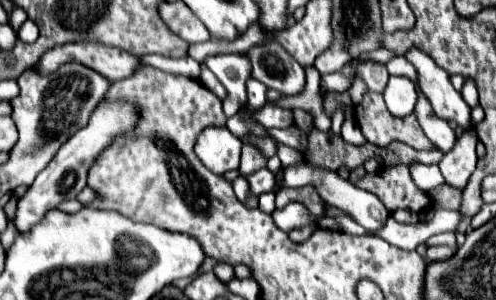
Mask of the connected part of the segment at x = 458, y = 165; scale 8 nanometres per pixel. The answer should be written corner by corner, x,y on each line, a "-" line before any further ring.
464,132
454,148
450,152
444,154
444,158
440,160
440,172
444,176
444,182
456,188
466,188
468,178
472,176
474,168
476,168
476,142
478,138
474,136
474,132

